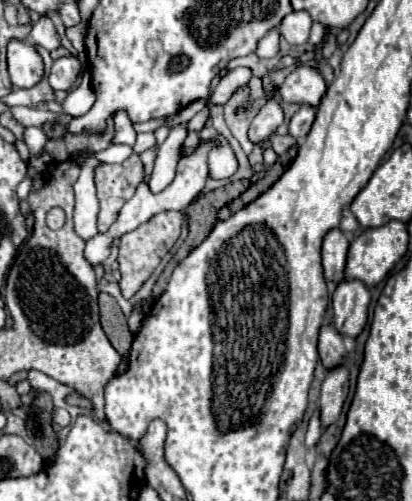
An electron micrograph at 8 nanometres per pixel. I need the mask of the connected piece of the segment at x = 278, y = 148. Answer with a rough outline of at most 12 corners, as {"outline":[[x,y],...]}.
{"outline":[[277,136],[271,140],[273,150],[279,156],[285,154],[291,146],[297,146],[293,136]]}

